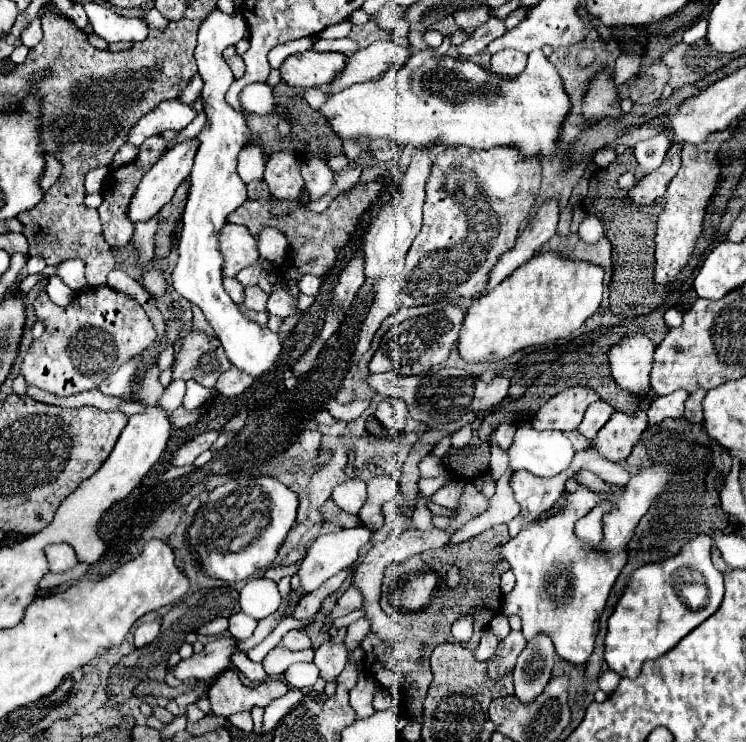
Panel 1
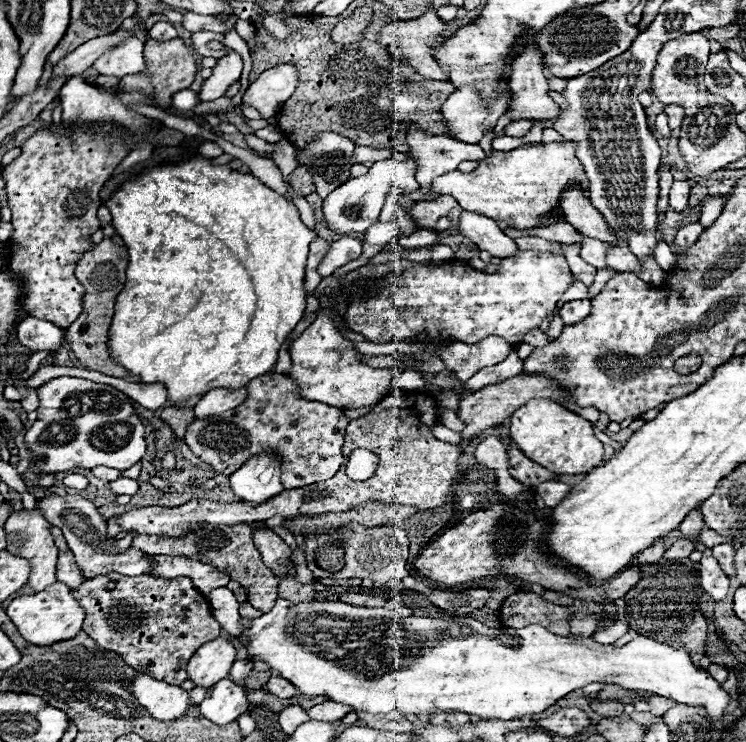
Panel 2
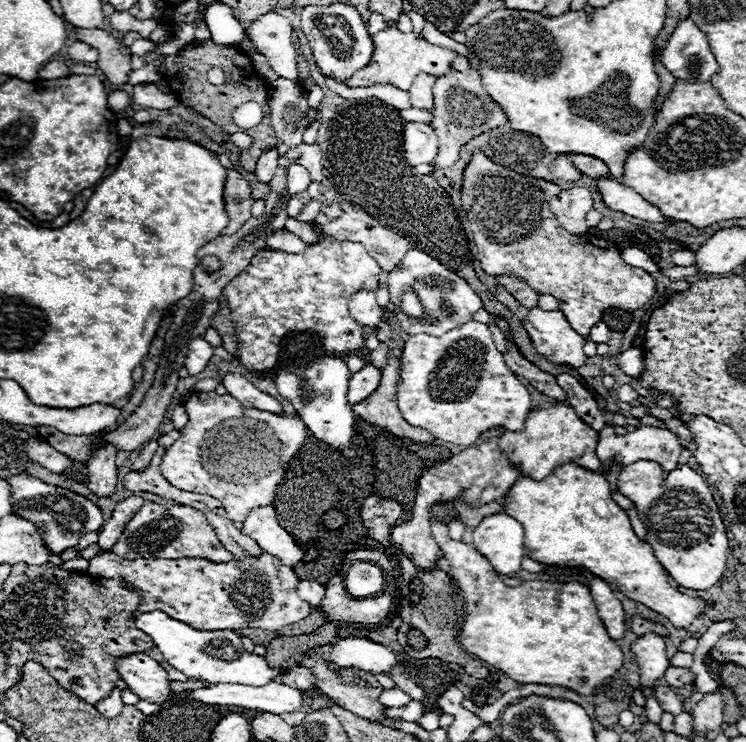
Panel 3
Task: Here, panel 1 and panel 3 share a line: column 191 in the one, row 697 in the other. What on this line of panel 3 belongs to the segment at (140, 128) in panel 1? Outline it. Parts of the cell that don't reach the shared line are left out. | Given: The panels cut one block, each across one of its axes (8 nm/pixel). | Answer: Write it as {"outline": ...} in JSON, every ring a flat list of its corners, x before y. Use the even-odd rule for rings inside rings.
{"outline":[[114,688,110,692,110,696,106,696,104,700,100,700,96,704,96,710,104,716,104,718,116,718,122,714,122,708,124,708,124,702,122,702,122,690]]}

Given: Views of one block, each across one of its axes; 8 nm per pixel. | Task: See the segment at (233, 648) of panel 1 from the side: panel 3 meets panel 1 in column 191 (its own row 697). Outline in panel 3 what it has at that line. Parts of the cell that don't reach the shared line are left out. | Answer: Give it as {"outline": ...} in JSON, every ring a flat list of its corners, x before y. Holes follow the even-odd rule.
{"outline":[[656,686,654,690,656,690,656,698,658,698,664,712,670,712,672,716,678,716,684,712,680,696,670,686]]}

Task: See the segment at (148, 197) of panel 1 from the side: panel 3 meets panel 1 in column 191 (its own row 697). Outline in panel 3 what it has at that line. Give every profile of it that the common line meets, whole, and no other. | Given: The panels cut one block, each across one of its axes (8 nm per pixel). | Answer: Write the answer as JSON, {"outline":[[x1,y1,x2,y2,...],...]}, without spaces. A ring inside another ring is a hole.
{"outline":[[130,654,118,660,120,678,130,686,130,690,140,698,154,704,164,704,170,700,172,688,168,672,148,654]]}

